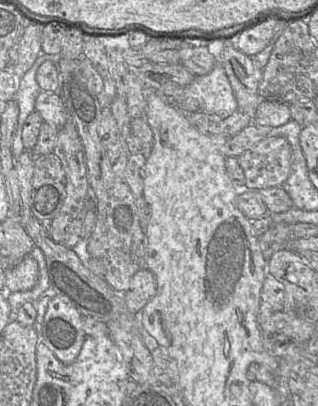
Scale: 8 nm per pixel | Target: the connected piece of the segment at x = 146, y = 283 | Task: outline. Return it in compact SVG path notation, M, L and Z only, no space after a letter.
M144 268L134 274L127 291L120 294L129 311L136 315L155 296L156 291L155 275L148 268Z

